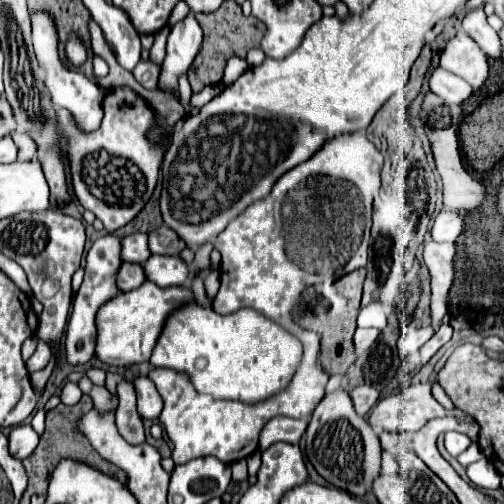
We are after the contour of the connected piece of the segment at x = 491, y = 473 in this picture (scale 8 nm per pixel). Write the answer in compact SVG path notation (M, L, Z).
M486 458L470 464L466 472L468 472L468 478L480 488L500 488L500 474Z

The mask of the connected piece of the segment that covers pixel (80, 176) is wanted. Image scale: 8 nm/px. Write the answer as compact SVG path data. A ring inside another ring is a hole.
M128 86L112 88L102 100L102 110L104 110L102 126L92 134L80 134L76 130L76 122L68 110L58 110L58 124L60 124L58 132L66 140L66 160L70 164L72 190L74 190L78 204L84 210L90 210L104 224L106 232L114 232L114 230L126 226L144 208L144 204L150 200L150 196L156 188L156 182L158 182L162 158L164 158L168 142L170 142L170 128L166 128L166 134L162 138L162 148L152 146L152 142L148 140L146 134L154 126L154 114L152 114L154 110L150 108L150 104L144 98L140 98Z

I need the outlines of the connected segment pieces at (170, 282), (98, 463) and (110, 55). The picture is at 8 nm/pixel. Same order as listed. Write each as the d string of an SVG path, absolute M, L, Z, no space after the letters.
M150 256L140 264L148 282L154 282L162 288L182 286L188 280L188 266L178 256Z
M82 396L82 400L76 404L76 406L64 406L64 404L58 404L54 410L50 410L46 414L46 428L44 428L44 434L40 438L40 444L38 448L24 460L24 468L28 472L28 478L30 478L30 484L28 488L32 488L34 494L38 496L44 496L46 494L46 488L48 488L48 478L56 466L56 462L60 462L60 458L72 458L72 460L78 460L78 462L86 462L94 468L98 468L100 472L116 478L118 482L126 484L126 472L120 470L118 466L110 464L108 460L104 460L92 446L90 442L86 440L86 436L78 430L78 420L88 412L92 410L92 400L90 396Z
M93 19L89 21L90 43L93 51L107 62L110 70L114 70L114 53L106 43L102 30Z

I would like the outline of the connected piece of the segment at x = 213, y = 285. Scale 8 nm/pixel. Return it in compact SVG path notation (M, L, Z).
M214 270L214 272L210 272L210 274L206 276L204 284L206 284L206 294L208 294L208 298L212 300L212 298L216 296L216 290L218 290L218 286L220 286L220 278L218 278L218 272L216 272L216 270Z

